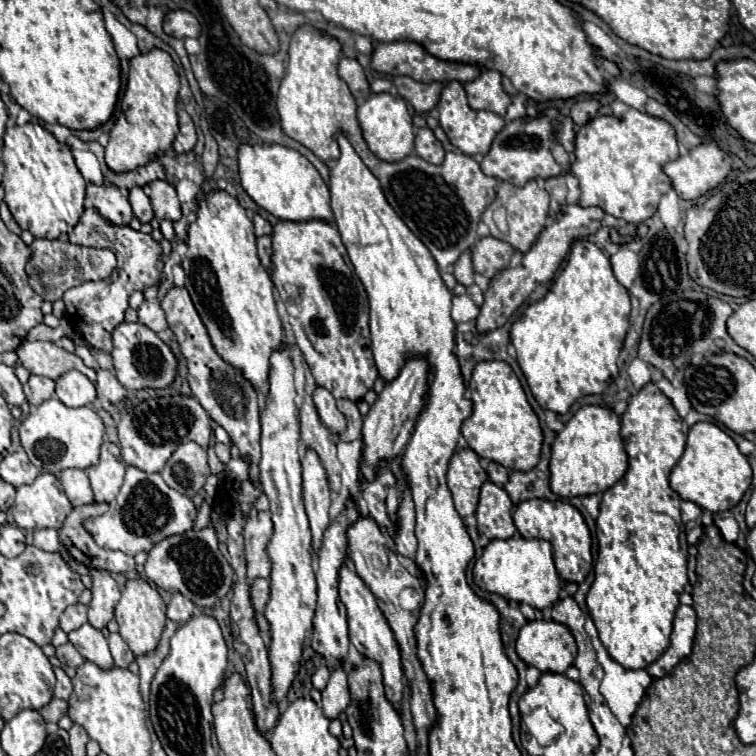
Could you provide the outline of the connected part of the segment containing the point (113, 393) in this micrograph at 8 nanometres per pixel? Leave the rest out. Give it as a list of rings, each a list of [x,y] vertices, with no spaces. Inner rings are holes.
[[[98,370],[98,384],[96,386],[104,394],[104,398],[108,398],[112,404],[126,400],[126,388],[108,370]]]

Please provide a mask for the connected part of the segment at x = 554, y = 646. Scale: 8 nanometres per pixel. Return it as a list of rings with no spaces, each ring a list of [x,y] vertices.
[[[532,620],[518,634],[516,654],[540,672],[562,674],[576,658],[576,642],[564,624]]]

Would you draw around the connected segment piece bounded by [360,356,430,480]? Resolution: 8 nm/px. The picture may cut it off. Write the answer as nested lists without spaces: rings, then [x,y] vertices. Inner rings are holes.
[[[418,356],[408,358],[404,362],[404,366],[400,368],[398,376],[392,382],[384,384],[376,402],[370,406],[370,412],[364,418],[364,428],[362,428],[364,444],[362,444],[362,458],[360,458],[360,478],[374,480],[378,462],[382,458],[392,460],[406,448],[406,444],[414,432],[416,418],[426,406],[428,370],[430,370],[430,366],[424,358],[418,358]]]

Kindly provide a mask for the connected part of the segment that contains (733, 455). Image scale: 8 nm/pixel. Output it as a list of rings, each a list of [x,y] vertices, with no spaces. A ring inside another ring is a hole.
[[[698,422],[690,428],[686,450],[670,474],[670,486],[682,500],[690,500],[710,512],[724,512],[738,504],[748,490],[750,480],[752,470],[746,456],[738,452],[736,442],[724,430],[710,422]]]

